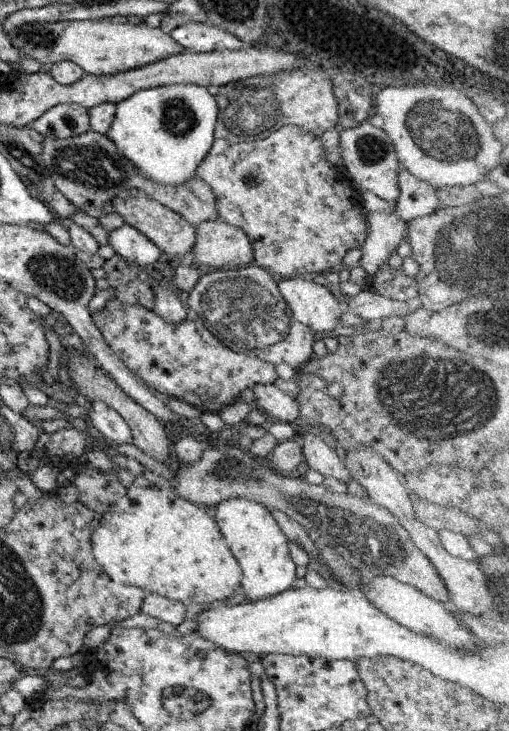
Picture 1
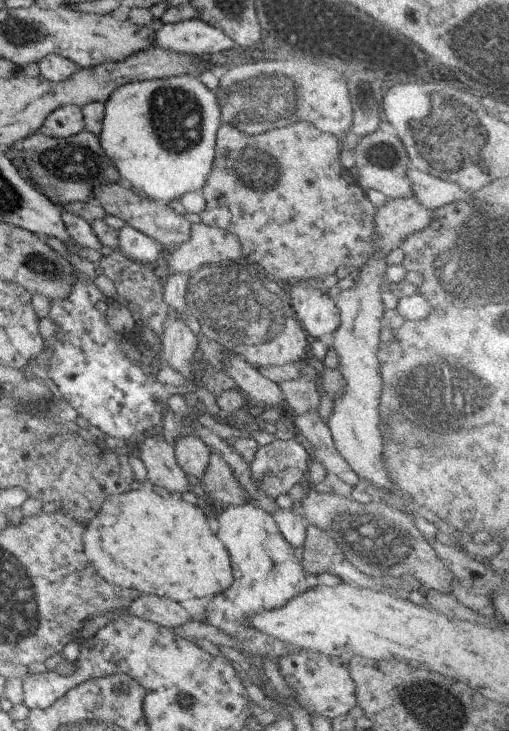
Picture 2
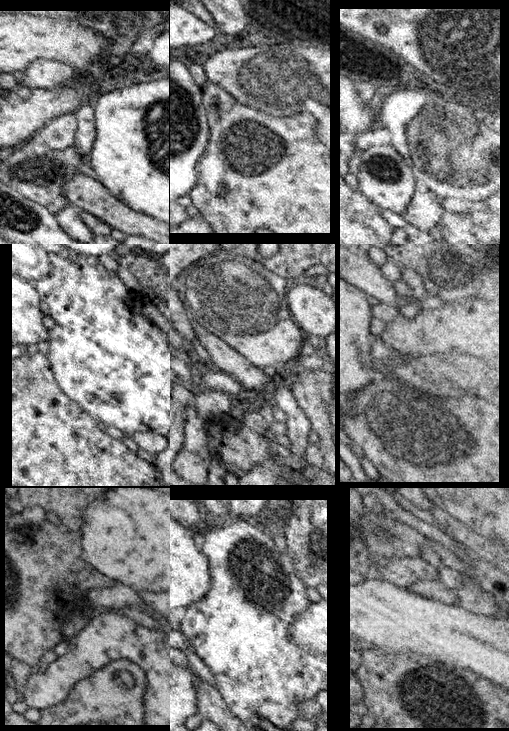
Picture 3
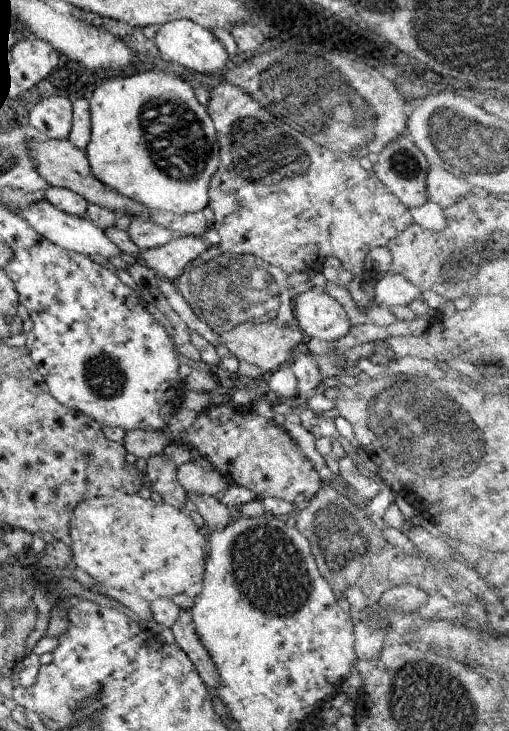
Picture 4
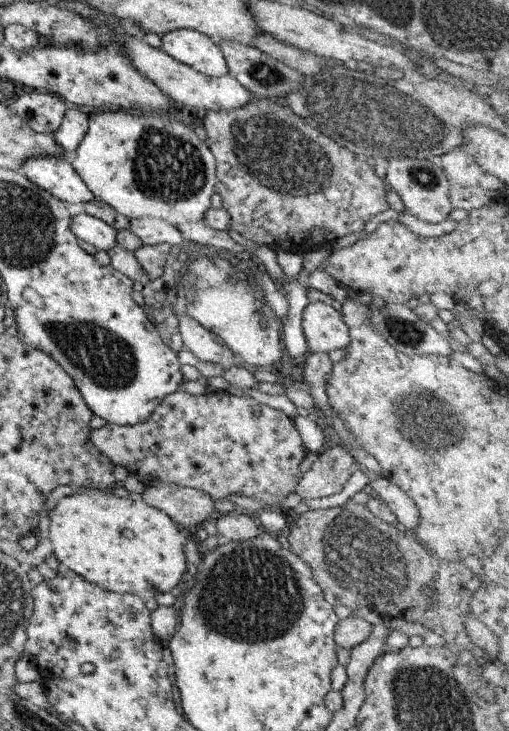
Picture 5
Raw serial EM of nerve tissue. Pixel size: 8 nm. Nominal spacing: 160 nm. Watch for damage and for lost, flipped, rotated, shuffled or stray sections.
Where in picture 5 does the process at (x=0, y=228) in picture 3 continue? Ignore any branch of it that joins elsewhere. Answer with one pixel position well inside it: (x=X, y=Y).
(x=101, y=235)

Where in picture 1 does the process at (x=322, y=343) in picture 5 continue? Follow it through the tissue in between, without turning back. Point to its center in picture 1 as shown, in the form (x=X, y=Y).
(x=311, y=304)

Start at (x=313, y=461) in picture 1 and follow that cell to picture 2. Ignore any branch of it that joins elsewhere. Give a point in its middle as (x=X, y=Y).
(x=314, y=433)

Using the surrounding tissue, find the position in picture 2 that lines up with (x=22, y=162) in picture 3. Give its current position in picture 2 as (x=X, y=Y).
(x=23, y=151)

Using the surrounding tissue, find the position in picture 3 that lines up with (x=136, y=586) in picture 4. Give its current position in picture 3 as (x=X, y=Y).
(x=140, y=580)

